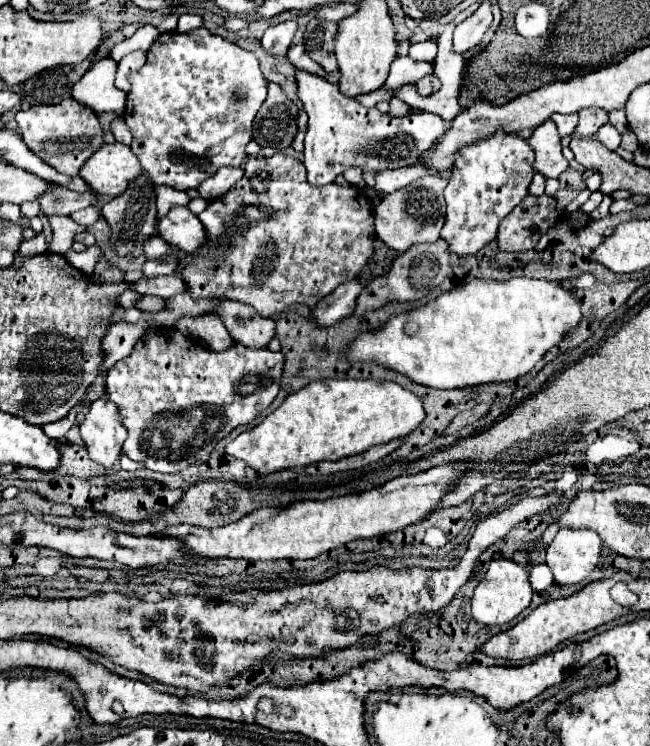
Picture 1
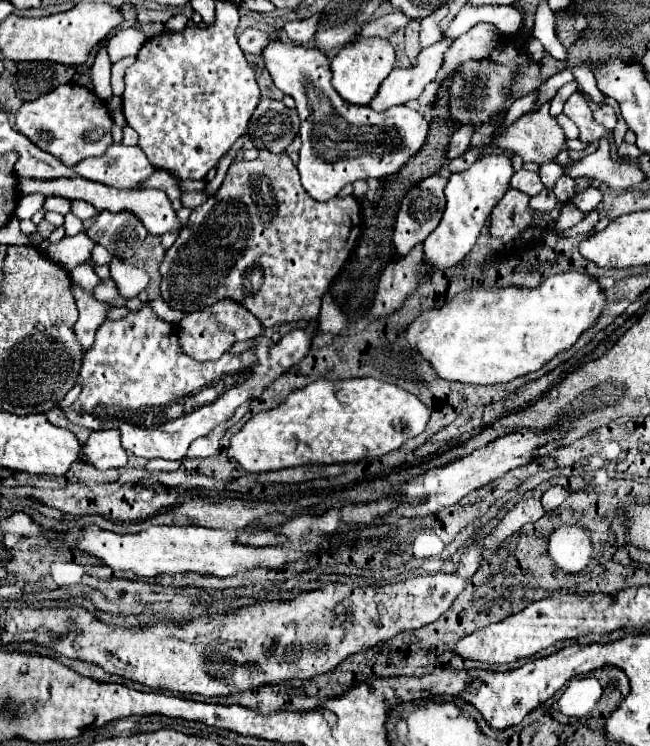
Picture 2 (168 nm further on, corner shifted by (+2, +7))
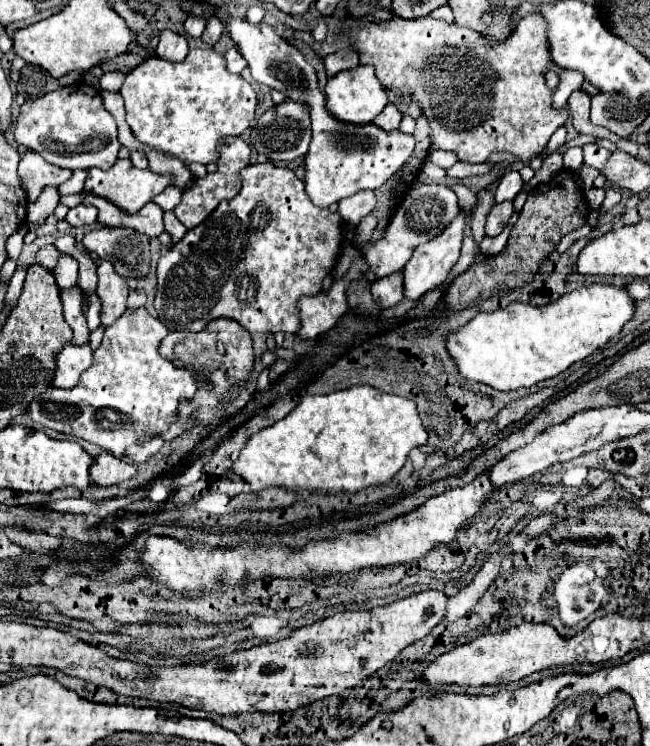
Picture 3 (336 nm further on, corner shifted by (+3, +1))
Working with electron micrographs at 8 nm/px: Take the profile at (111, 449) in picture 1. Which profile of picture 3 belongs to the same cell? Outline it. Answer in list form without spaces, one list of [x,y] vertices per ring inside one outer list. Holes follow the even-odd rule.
[[[101,453],[95,459],[95,465],[91,467],[89,475],[95,485],[109,487],[119,485],[125,479],[131,479],[137,471],[137,465],[127,465],[123,459],[115,459],[111,453]]]

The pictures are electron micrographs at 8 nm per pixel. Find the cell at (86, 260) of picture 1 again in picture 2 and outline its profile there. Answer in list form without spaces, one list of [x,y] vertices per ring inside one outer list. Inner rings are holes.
[[[66,215],[64,229],[66,229],[66,237],[72,237],[72,235],[76,235],[78,231],[82,231],[82,221],[80,221],[76,215]]]

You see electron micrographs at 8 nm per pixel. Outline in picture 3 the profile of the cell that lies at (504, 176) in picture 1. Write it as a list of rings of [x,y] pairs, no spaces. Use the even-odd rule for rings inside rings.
[[[463,211],[455,217],[455,221],[433,241],[423,243],[415,249],[413,257],[409,259],[409,263],[403,269],[403,295],[411,301],[419,301],[425,293],[437,289],[449,275],[449,271],[453,269],[453,265],[459,259],[461,253],[461,243],[463,243],[463,229],[465,229],[465,215]]]

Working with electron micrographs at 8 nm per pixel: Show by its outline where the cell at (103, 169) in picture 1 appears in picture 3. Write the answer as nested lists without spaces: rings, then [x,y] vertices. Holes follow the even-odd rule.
[[[119,159],[111,169],[89,169],[85,179],[85,191],[103,197],[123,209],[125,213],[137,213],[145,203],[159,195],[165,187],[173,185],[173,175],[157,175],[149,169],[137,169],[129,159]]]

